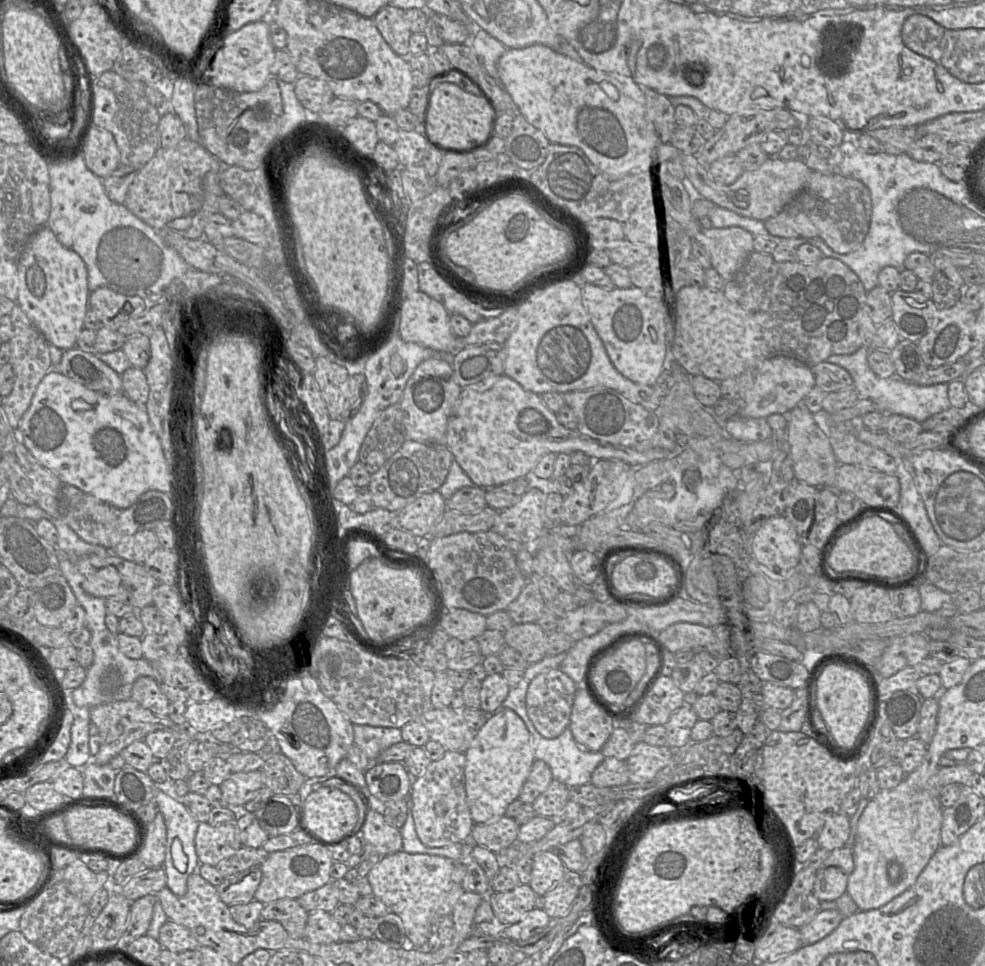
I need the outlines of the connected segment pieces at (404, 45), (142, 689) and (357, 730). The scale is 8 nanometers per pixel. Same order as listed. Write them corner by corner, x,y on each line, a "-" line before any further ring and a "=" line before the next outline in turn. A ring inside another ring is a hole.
386,5
380,9
372,18
378,31
399,56
409,57
409,38
411,31
405,22
405,10
=
149,676
139,677
132,685
130,699
159,716
168,716
170,701
161,692
158,682
=
354,725
354,745
358,746
370,761
378,761
382,751
402,740
401,729

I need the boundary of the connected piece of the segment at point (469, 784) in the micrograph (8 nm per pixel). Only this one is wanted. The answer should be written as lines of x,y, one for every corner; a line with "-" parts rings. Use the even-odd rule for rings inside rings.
500,708
488,715
464,754
465,790
472,820
474,824
493,822
504,816
509,804
519,798
535,761
529,731
513,710

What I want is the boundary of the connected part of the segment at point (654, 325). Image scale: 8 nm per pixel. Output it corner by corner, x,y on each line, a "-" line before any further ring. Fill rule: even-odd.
590,283
580,284
583,305
616,370
632,382
652,386
659,398
665,397
669,389
657,380
664,370
667,353
668,307
664,298
648,296
634,286
605,289

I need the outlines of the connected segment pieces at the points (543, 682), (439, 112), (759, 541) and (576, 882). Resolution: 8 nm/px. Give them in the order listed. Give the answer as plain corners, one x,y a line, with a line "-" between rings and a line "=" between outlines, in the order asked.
559,668
543,671
530,682
526,693
526,710
535,729
543,737
555,738
569,727
576,690
576,683
=
447,77
434,89
426,119
427,132
433,140
444,146
462,148
485,139
494,107
489,98
474,90
477,87
478,83
467,81
465,84
=
784,515
767,519
752,539
754,556
771,570
792,570
796,567
802,546
796,529
=
565,870
562,880
543,896
544,911
551,919
564,917
576,899
580,888
580,873

